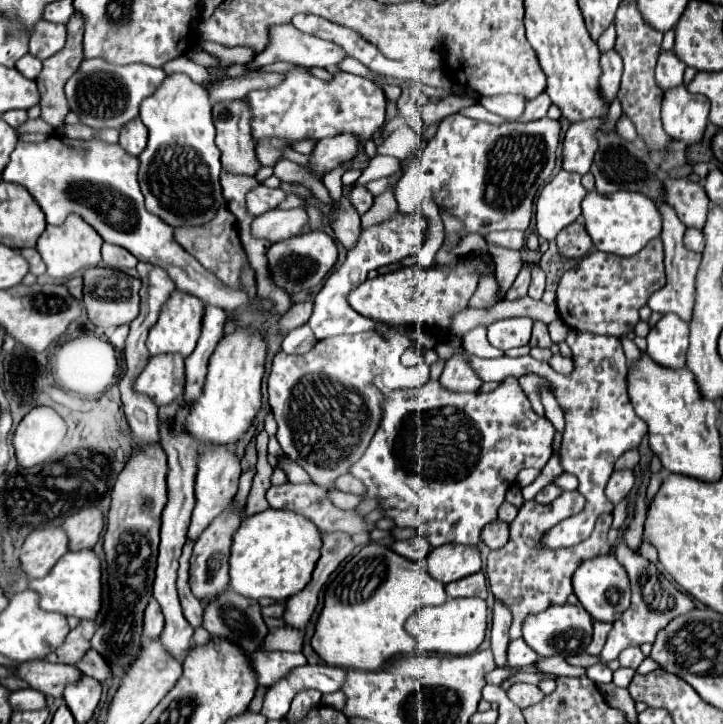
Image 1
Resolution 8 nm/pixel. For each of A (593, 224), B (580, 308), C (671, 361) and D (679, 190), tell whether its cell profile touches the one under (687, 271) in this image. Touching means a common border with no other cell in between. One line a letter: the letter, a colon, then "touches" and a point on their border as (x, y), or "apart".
A: touches (661, 219)
B: touches (664, 271)
C: touches (677, 315)
D: touches (676, 213)

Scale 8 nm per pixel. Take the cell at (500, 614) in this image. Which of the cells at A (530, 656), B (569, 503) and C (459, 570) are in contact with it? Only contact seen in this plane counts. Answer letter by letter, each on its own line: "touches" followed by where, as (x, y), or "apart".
A: touches (505, 652)
B: touches (510, 612)
C: apart

